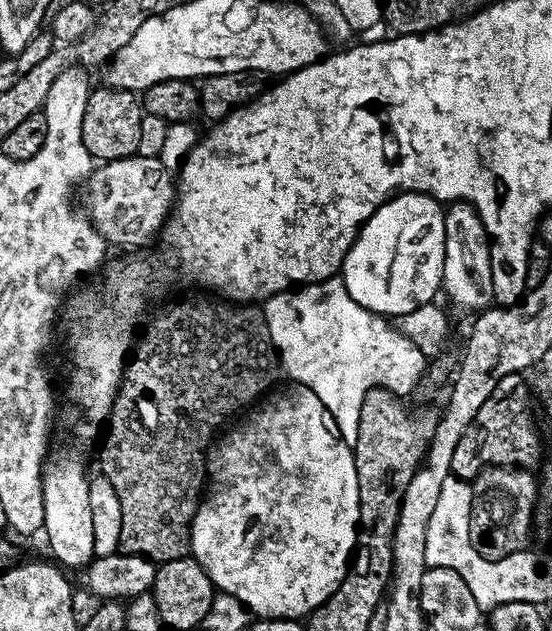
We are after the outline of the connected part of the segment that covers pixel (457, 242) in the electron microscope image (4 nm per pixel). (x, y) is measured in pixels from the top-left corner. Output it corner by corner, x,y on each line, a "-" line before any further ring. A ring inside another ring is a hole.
454,202
445,214
445,256
442,273
442,292
456,306
480,312
494,299
490,240
486,226
470,202

